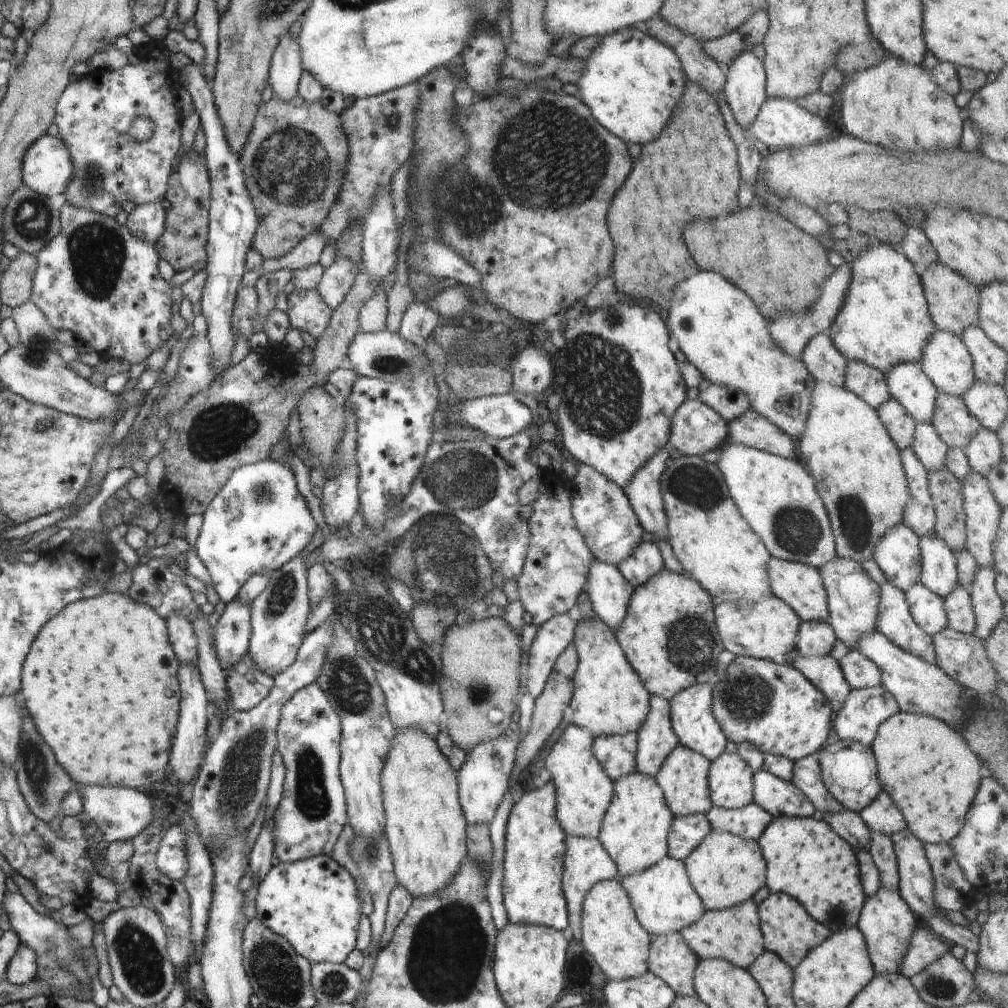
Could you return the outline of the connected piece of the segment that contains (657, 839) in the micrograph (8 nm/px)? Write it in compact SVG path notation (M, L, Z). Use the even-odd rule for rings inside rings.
M637 770L620 780L613 780L613 792L597 839L616 863L617 878L621 879L632 876L632 873L644 872L668 856L667 836L675 816L670 812L656 779L648 778Z

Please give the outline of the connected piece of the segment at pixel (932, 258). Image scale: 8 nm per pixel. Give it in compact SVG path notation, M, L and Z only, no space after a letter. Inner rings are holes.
M907 227L899 249L913 264L916 274L921 277L926 268L934 262L939 262L938 256L928 237L917 228Z

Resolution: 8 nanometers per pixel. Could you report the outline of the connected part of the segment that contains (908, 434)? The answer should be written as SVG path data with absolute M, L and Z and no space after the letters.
M891 398L888 402L884 402L877 411L882 424L886 427L888 434L897 444L899 450L912 448L916 422L904 410L904 407L900 406L894 398Z

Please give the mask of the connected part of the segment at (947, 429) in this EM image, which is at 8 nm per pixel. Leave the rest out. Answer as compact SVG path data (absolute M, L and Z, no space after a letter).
M942 392L936 396L936 408L934 408L934 418L932 418L931 425L948 448L960 448L960 450L964 450L970 439L982 430L980 421L968 410L963 397L950 396L942 394Z

